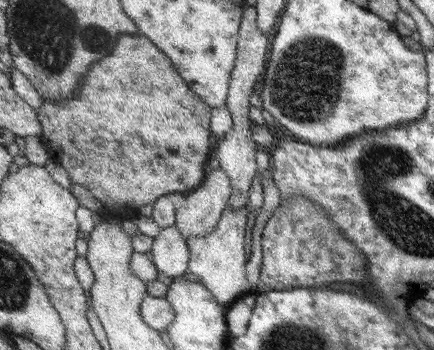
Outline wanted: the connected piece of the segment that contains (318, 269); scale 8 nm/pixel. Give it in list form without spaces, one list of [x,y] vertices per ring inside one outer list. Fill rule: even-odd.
[[[302,196],[280,198],[280,204],[274,210],[271,218],[264,226],[262,235],[262,266],[260,266],[260,281],[270,286],[273,291],[280,288],[308,288],[316,284],[328,284],[328,282],[360,282],[370,280],[368,268],[364,268],[366,260],[364,254],[360,254],[344,236],[338,232],[338,228],[332,224],[332,220],[326,216],[322,208],[318,208],[314,202]]]

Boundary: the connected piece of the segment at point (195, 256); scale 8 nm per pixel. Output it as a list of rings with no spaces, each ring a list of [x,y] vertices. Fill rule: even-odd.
[[[228,206],[220,220],[218,226],[208,232],[206,236],[188,236],[186,244],[190,248],[190,258],[187,272],[198,276],[200,284],[206,286],[215,295],[215,299],[220,304],[225,304],[224,308],[241,300],[248,290],[248,279],[246,279],[246,209],[231,209]]]

